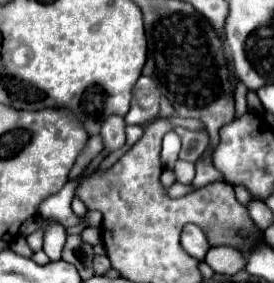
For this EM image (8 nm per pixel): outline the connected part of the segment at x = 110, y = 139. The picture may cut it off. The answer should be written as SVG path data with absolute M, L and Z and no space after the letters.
M109 116L103 122L101 136L103 136L103 142L105 142L105 150L113 152L113 150L117 150L125 144L125 126L127 124L125 124L123 116Z

